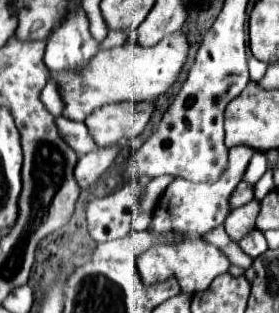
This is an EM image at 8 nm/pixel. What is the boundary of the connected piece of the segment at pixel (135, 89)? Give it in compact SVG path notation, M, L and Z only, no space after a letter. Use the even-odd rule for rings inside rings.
M177 31L175 35L161 39L155 47L139 47L125 43L107 51L99 51L99 55L91 61L83 75L51 73L51 77L59 83L59 93L65 103L63 115L73 121L85 121L87 115L91 115L91 111L103 105L121 101L131 103L155 101L159 95L167 93L179 79L183 65L187 63L187 57L189 57L187 35Z

